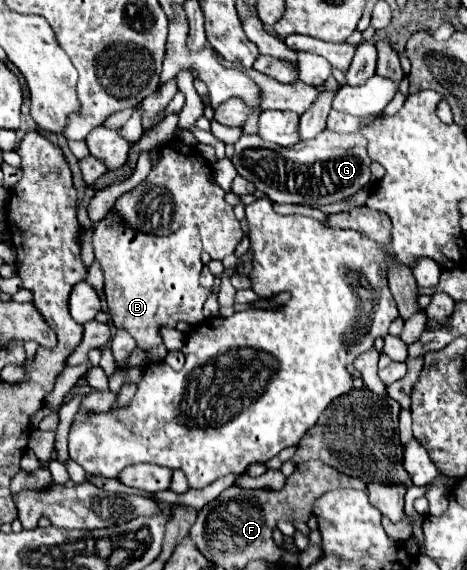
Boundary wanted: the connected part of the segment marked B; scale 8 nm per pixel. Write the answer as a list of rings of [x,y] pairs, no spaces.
[[[110,210],[94,226],[92,246],[94,246],[96,262],[100,262],[100,268],[104,274],[104,294],[106,294],[112,322],[116,328],[128,330],[138,342],[138,348],[148,350],[158,346],[162,342],[162,336],[160,336],[162,326],[174,328],[180,320],[186,320],[192,326],[198,326],[204,320],[202,306],[208,298],[208,292],[200,286],[200,272],[204,264],[200,260],[202,244],[196,228],[184,226],[172,236],[148,236],[146,232],[136,232],[136,228],[128,228],[124,220],[120,220],[120,214],[116,210]]]

